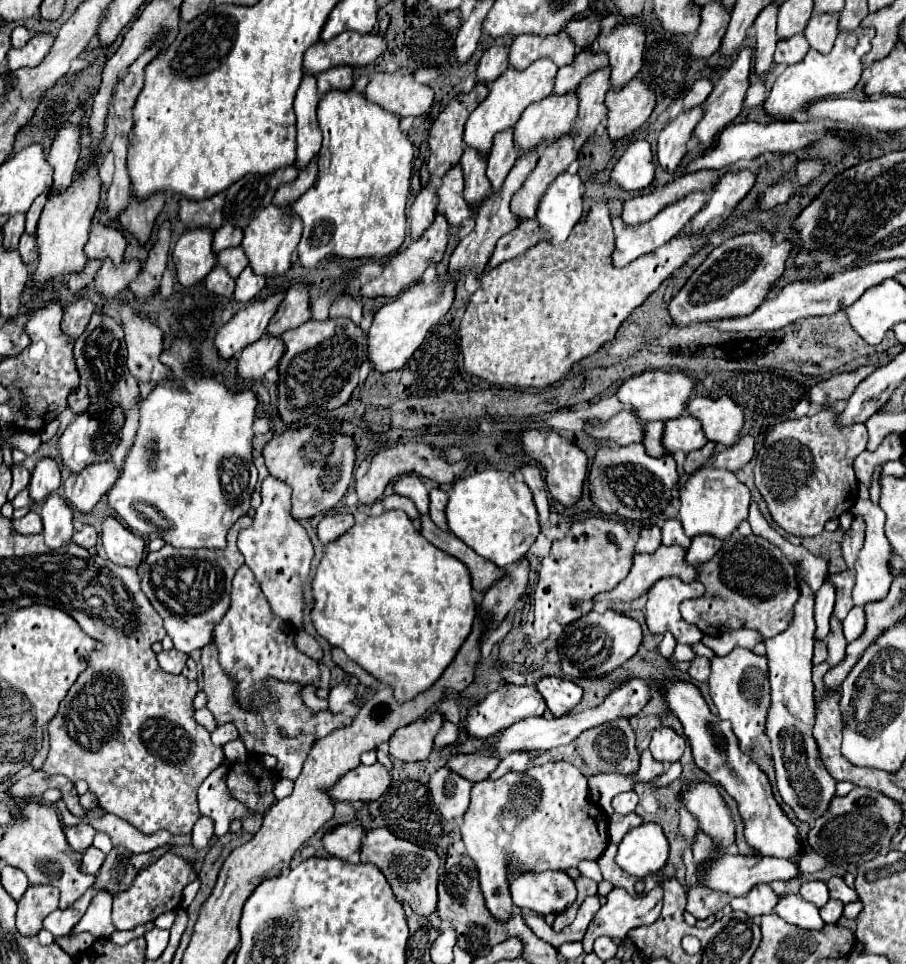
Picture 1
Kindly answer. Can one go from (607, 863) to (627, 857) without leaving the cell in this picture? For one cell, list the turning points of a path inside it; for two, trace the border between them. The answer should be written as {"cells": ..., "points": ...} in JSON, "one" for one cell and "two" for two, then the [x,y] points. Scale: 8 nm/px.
{"cells":"two","points":[[618,845],[618,853],[615,857],[617,865],[619,865],[621,869],[627,871],[627,873],[630,873],[631,875],[638,877],[639,879]]}

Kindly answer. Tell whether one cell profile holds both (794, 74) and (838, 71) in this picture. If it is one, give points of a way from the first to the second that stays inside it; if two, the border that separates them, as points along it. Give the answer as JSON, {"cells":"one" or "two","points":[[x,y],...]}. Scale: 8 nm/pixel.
{"cells":"one","points":[[816,72]]}

